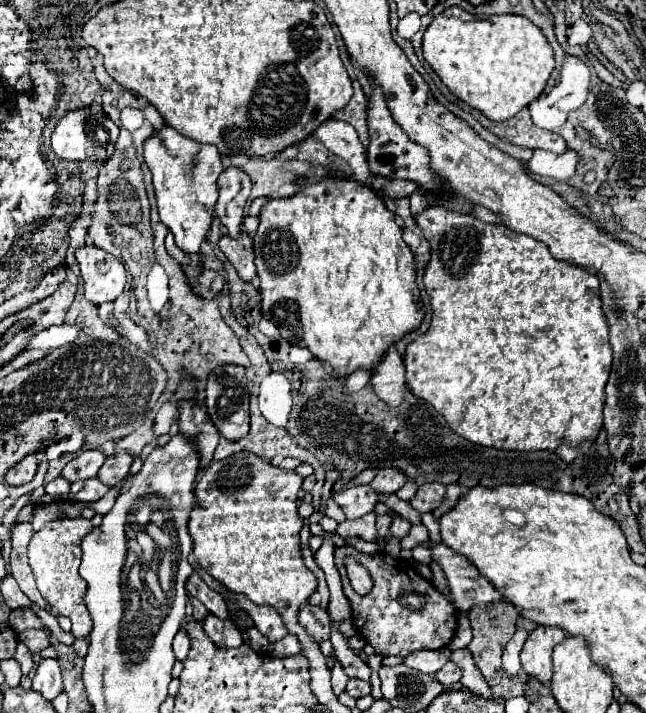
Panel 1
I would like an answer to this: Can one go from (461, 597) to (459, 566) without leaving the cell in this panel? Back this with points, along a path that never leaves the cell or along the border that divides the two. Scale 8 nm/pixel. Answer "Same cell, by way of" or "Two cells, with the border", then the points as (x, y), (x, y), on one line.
Same cell, by way of (456, 582)

